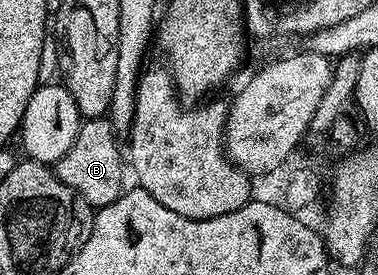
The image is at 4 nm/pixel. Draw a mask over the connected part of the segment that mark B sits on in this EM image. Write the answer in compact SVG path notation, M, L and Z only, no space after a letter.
M104 116L86 119L79 127L73 148L69 148L69 152L65 152L65 156L53 164L57 180L76 190L92 208L113 204L113 200L117 200L125 189L125 154L119 151L118 141L120 139L111 126L110 118Z

